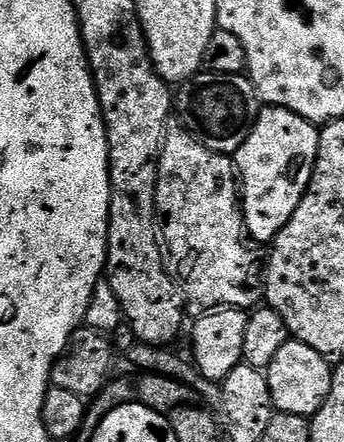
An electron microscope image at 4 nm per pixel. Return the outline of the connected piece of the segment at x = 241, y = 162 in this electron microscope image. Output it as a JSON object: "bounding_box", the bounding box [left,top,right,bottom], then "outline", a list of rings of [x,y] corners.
{"bounding_box":[235,107,319,243],"outline":[[[265,107],[258,112],[253,130],[235,155],[241,211],[252,240],[271,243],[287,227],[311,183],[318,151],[319,129],[313,122],[286,109]]]}

